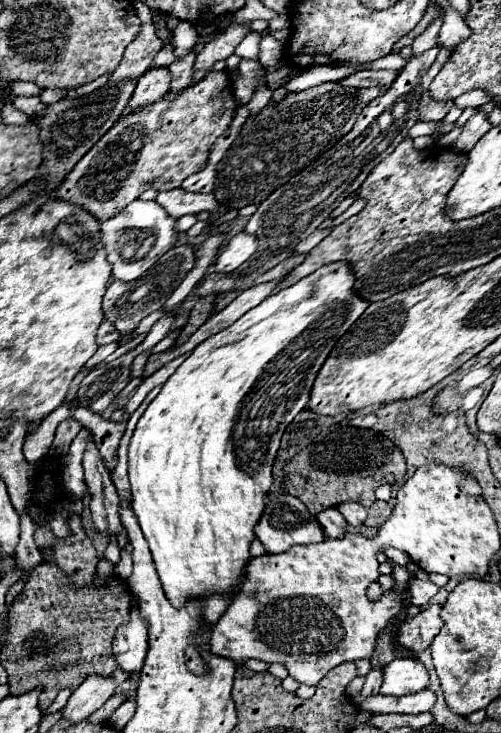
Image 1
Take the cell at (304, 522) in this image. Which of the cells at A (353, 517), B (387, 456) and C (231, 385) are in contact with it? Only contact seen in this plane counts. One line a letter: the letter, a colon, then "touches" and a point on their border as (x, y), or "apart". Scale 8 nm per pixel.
A: apart
B: touches (301, 502)
C: touches (258, 520)

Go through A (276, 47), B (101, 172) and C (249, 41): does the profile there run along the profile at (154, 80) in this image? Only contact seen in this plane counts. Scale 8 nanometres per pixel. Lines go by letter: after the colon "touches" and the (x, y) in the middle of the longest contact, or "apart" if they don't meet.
A: apart
B: touches (146, 106)
C: apart

